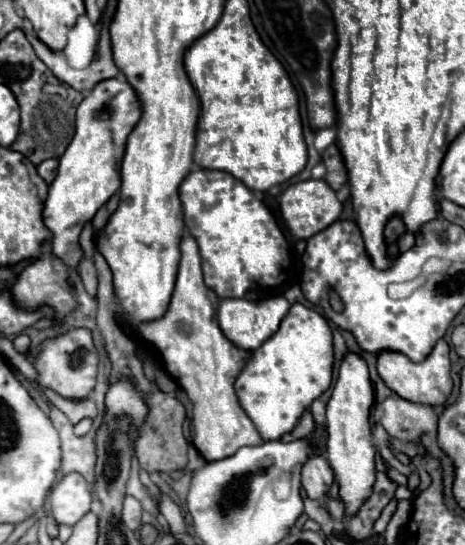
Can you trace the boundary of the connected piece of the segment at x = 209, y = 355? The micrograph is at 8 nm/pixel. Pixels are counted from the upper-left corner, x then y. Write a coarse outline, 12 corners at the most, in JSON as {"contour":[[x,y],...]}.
{"contour":[[185,233],[163,317],[135,323],[193,403],[207,461],[261,445],[235,395],[251,351],[217,325]]}

